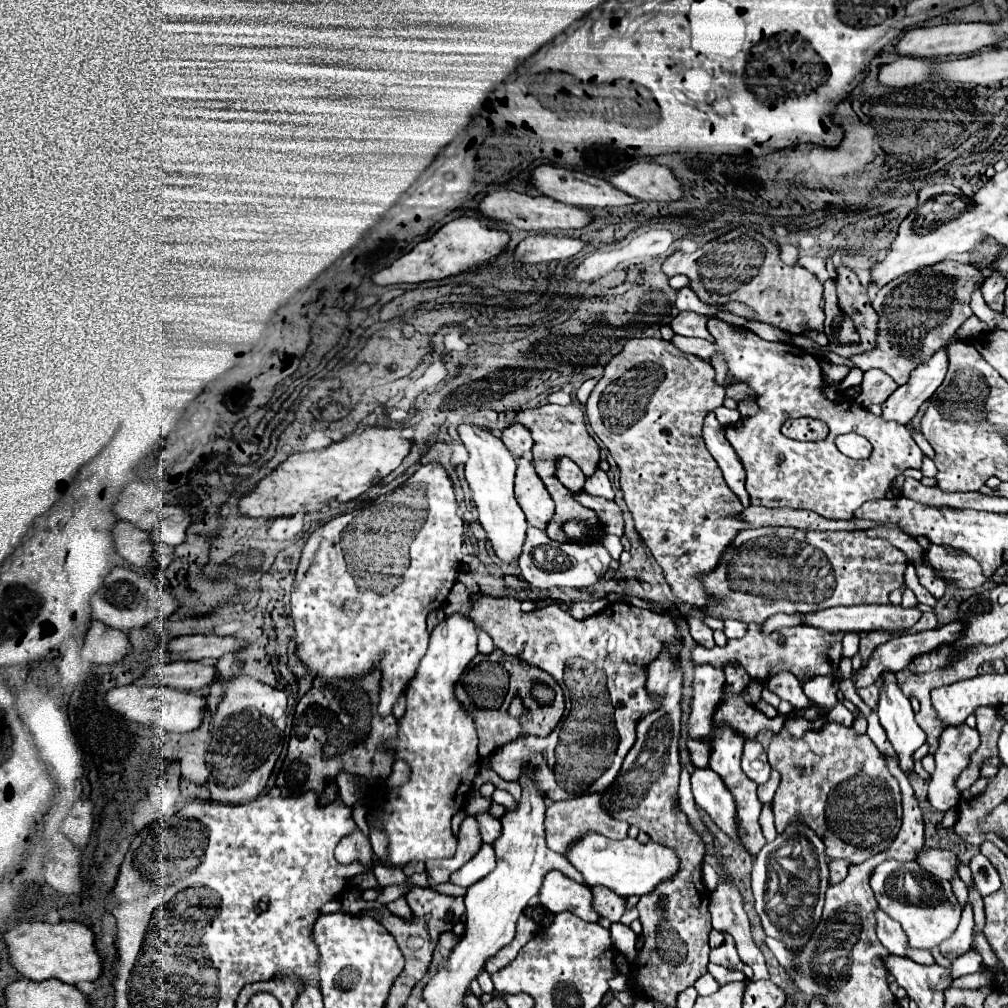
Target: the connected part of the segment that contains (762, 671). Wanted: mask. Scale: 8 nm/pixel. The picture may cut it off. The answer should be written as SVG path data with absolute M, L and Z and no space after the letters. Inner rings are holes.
M750 624L744 638L728 640L724 648L702 648L696 646L692 650L694 664L710 664L710 666L726 666L726 662L738 662L752 680L766 682L770 676L778 672L789 671L800 682L812 676L838 676L838 662L842 658L842 636L844 634L824 634L820 630L776 630L770 636L762 636L756 624ZM784 640L784 644L780 642Z

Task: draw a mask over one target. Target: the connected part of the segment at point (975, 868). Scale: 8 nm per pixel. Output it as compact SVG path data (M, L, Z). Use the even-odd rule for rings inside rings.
M976 854L970 860L970 870L972 870L972 880L974 880L974 890L978 890L982 898L986 898L988 894L1000 888L1000 876L984 854Z

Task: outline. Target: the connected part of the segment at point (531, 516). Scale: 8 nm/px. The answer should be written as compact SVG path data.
M518 458L516 470L516 500L522 506L526 520L530 526L544 530L554 514L554 500L550 498L546 486L538 478L534 464L530 458Z

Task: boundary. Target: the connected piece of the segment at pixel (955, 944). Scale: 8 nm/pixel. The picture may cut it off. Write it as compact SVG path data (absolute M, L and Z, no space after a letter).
M968 902L964 906L962 912L962 920L956 928L956 934L952 934L952 938L948 938L946 942L940 944L940 952L948 962L954 962L958 956L962 956L964 952L970 950L972 944L972 928L974 928L974 920L972 920L972 904Z

